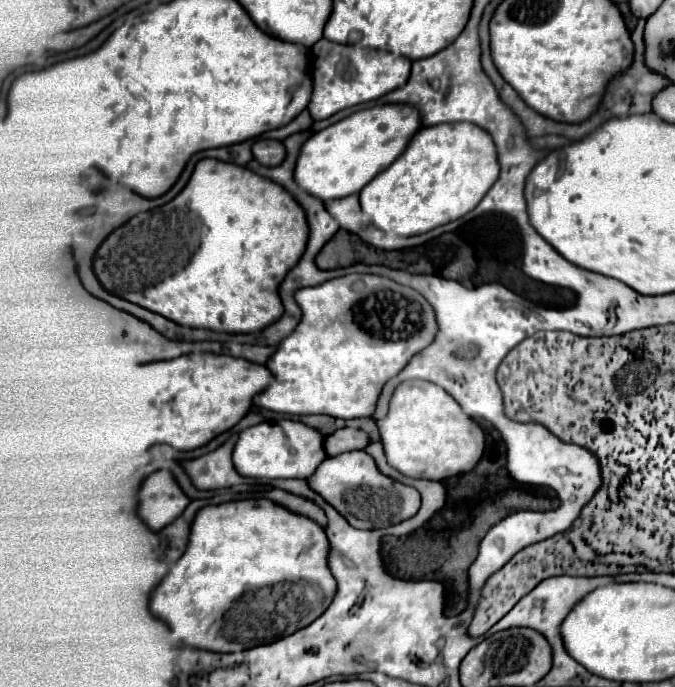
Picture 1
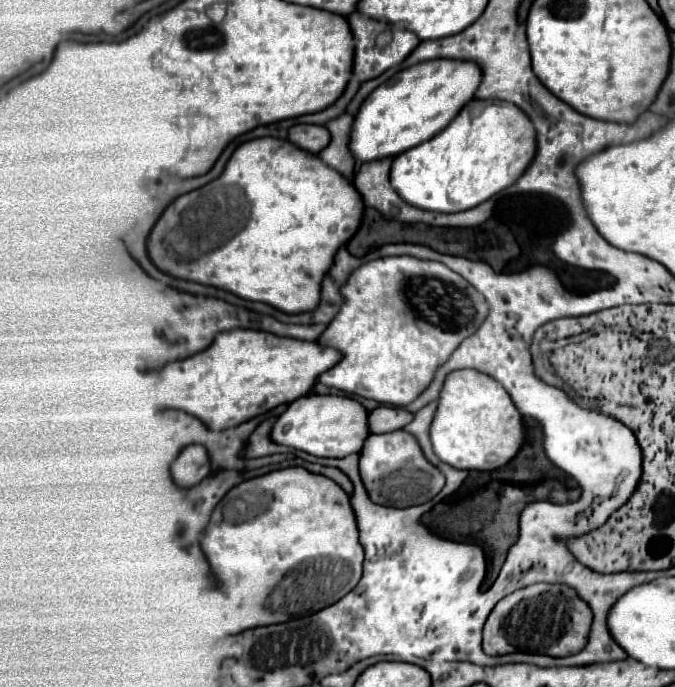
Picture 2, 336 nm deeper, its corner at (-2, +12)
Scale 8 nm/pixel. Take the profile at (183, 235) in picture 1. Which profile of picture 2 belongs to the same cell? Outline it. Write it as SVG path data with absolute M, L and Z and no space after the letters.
M265 136L265 138L257 138L257 140L241 144L233 152L231 160L227 162L223 174L217 180L213 180L207 186L197 188L197 190L193 190L189 194L183 194L175 202L171 202L169 208L159 218L159 222L153 226L153 230L149 234L149 240L147 240L147 248L149 248L149 256L155 262L155 266L159 270L171 274L171 276L187 278L187 280L193 280L193 282L199 282L199 284L211 284L211 286L229 290L229 292L233 292L233 294L237 294L237 296L241 296L245 300L265 302L265 304L271 304L271 306L275 306L275 308L279 308L283 312L297 314L297 312L315 310L319 306L323 276L331 270L333 260L335 260L335 252L343 244L347 244L355 236L355 232L359 230L361 220L363 220L363 212L365 212L365 204L363 204L361 194L357 192L357 188L351 182L347 182L347 178L343 174L339 174L337 170L333 170L327 164L323 164L317 154L305 152L303 148L295 146L289 140Z

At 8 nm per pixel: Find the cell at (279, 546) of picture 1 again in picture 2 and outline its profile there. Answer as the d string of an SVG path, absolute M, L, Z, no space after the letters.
M301 466L273 470L231 488L213 510L201 538L201 548L219 580L221 592L243 594L249 602L255 598L255 604L263 602L263 606L251 606L251 612L247 610L247 620L235 622L239 628L221 628L223 636L239 634L253 626L281 624L305 614L315 614L351 592L363 572L363 546L359 544L359 530L349 494L331 478L313 474Z

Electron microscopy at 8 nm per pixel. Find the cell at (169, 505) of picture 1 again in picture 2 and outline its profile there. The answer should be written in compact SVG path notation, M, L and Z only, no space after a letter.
M191 444L183 448L171 466L173 480L183 488L199 484L209 472L211 472L211 460L209 460L207 448L201 444Z

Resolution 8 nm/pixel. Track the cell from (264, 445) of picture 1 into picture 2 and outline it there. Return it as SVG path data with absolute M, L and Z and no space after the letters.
M309 394L289 404L289 408L275 422L271 438L277 444L297 448L313 456L343 458L361 452L367 436L371 434L367 416L369 412L353 398L337 396L337 394L329 394L329 396Z

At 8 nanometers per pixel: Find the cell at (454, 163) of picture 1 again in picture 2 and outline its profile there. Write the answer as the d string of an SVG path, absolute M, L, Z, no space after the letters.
M475 98L451 120L451 124L443 132L395 158L391 166L391 186L405 202L417 208L433 212L461 212L479 206L479 202L485 202L497 192L515 184L531 164L535 152L537 132L533 122L525 112L521 112L521 108L517 108L513 102Z

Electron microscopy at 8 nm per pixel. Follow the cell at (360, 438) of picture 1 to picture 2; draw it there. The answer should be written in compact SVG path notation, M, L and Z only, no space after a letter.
M379 406L369 414L369 428L373 434L381 432L391 432L391 430L401 430L413 420L413 414L407 412L405 408L395 408L395 406Z

